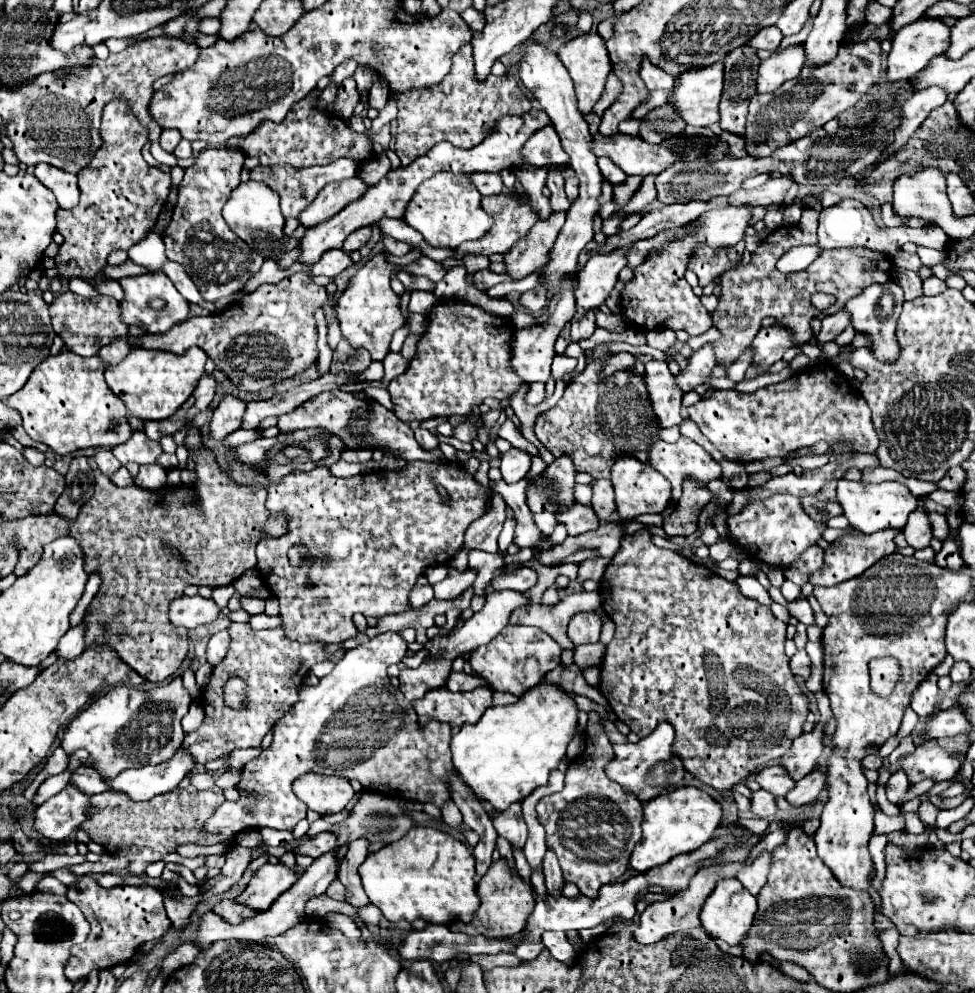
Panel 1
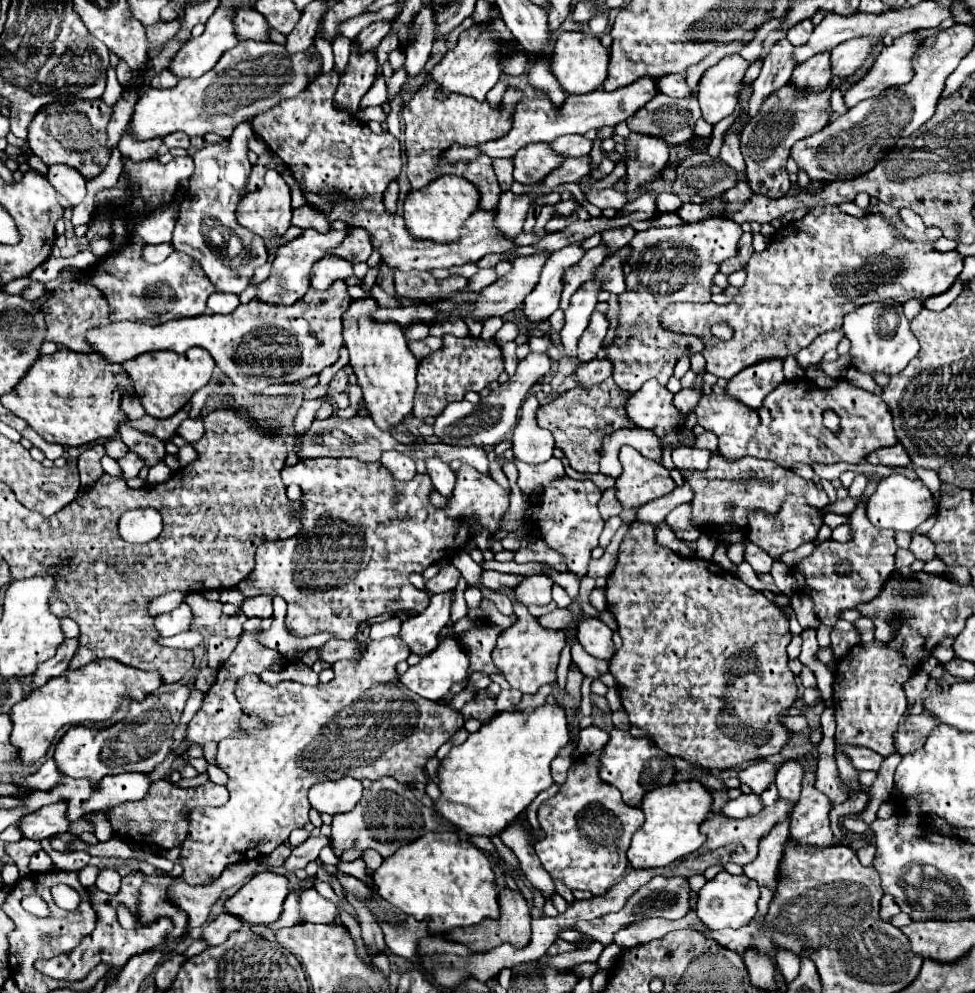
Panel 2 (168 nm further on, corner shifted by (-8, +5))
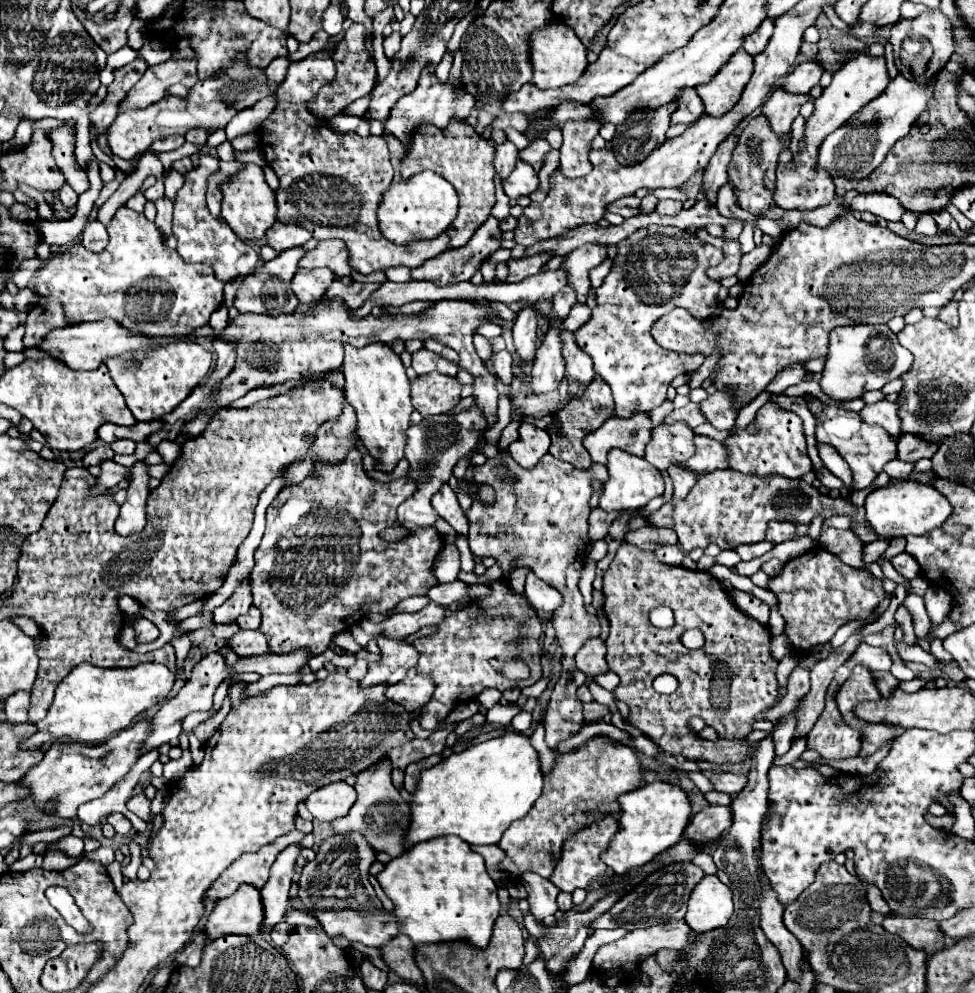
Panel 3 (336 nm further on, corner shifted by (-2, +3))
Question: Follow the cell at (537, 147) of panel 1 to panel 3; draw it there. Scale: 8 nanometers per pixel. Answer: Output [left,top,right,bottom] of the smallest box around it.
[502,161,538,199]

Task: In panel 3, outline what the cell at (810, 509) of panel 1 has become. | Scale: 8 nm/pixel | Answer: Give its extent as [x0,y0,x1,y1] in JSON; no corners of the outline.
[820,529,866,569]

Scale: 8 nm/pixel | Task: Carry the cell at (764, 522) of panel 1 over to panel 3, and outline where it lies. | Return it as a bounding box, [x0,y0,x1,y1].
[766,521,794,545]

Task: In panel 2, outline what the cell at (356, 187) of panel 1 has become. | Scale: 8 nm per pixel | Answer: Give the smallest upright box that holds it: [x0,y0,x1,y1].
[292,205,330,233]

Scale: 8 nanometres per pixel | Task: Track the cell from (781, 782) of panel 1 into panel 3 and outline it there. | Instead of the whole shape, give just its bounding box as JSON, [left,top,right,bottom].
[710,773,748,795]

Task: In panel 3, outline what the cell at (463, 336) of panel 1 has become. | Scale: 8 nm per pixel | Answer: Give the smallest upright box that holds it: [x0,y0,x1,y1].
[412,373,462,417]

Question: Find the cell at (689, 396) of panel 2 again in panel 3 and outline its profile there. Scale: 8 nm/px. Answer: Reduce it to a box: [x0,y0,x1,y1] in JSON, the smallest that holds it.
[644,423,694,469]

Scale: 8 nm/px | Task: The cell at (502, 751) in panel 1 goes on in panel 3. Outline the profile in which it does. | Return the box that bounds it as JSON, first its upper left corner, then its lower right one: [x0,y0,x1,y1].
[404,731,542,851]

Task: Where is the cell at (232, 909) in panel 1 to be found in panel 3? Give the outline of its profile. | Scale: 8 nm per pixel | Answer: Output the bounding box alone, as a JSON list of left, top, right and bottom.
[174,933,206,969]

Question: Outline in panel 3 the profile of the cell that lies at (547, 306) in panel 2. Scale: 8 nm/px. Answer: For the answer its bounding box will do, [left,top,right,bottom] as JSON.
[514,307,538,363]

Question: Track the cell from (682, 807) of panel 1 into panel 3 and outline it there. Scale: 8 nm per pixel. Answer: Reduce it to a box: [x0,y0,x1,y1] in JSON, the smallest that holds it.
[600,783,690,875]

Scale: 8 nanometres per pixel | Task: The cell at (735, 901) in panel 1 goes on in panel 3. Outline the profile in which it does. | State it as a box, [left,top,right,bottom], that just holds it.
[684,875,734,933]

